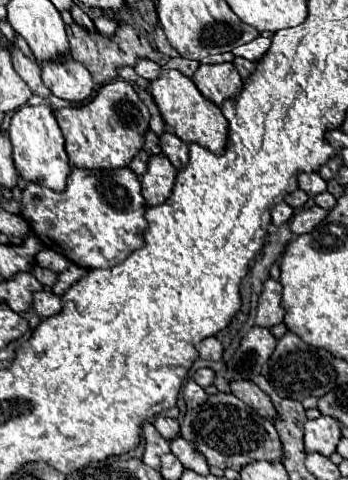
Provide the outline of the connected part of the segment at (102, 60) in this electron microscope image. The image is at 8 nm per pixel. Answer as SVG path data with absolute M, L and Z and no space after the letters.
M75 22L69 24L65 30L67 30L67 38L69 38L69 52L71 52L71 56L75 60L79 60L91 72L95 84L107 84L111 80L115 80L119 66L135 66L135 60L141 58L141 56L157 62L159 66L167 64L167 60L169 60L169 56L161 54L159 50L153 50L151 44L147 42L147 38L143 38L129 24L119 24L117 32L113 36L109 36L109 38L101 36L97 30L87 30L87 28L83 28L83 26L75 24Z

